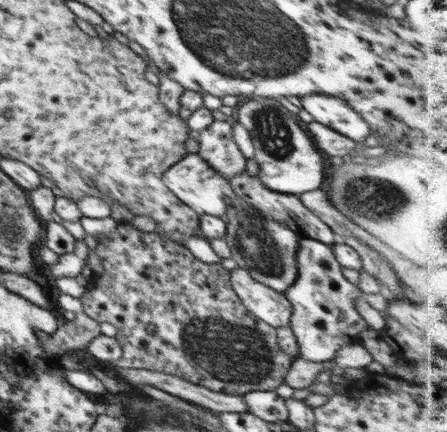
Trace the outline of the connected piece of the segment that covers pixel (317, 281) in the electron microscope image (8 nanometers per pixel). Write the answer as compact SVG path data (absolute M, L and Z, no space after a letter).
M302 237L296 265L297 278L284 295L292 304L290 328L296 336L298 358L309 362L331 361L344 344L359 342L360 332L369 327L355 310L356 301L364 294L357 284L343 276L342 266L334 256L332 245Z

